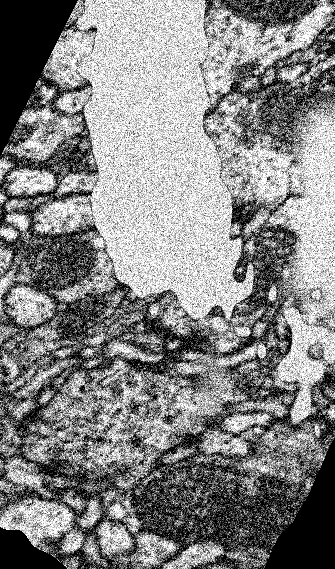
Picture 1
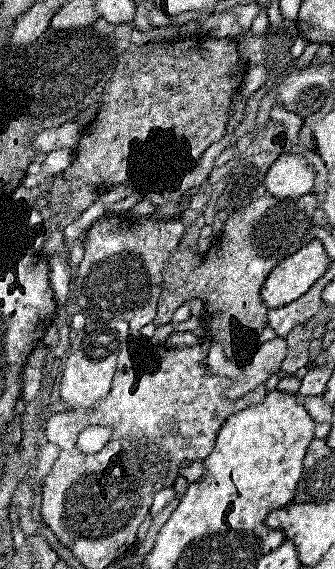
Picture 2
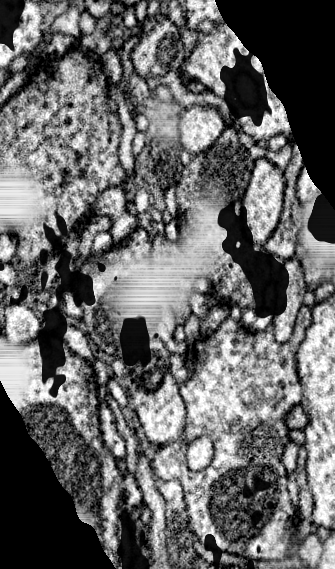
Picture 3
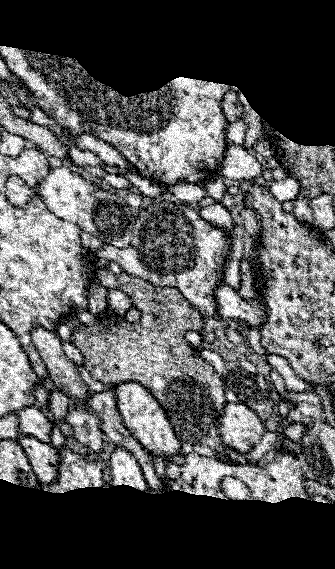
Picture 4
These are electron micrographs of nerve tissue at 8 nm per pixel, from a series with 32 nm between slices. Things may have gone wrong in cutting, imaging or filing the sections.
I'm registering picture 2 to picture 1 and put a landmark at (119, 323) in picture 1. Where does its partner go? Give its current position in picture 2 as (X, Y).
(204, 201)

